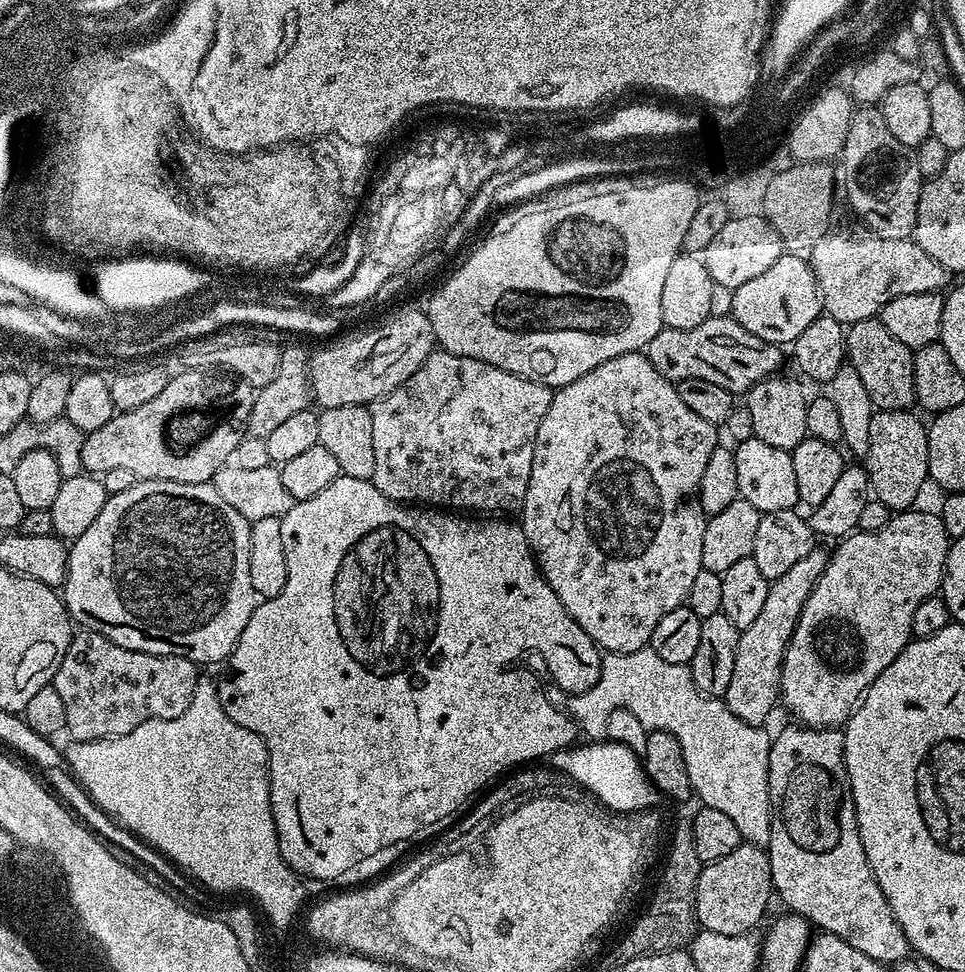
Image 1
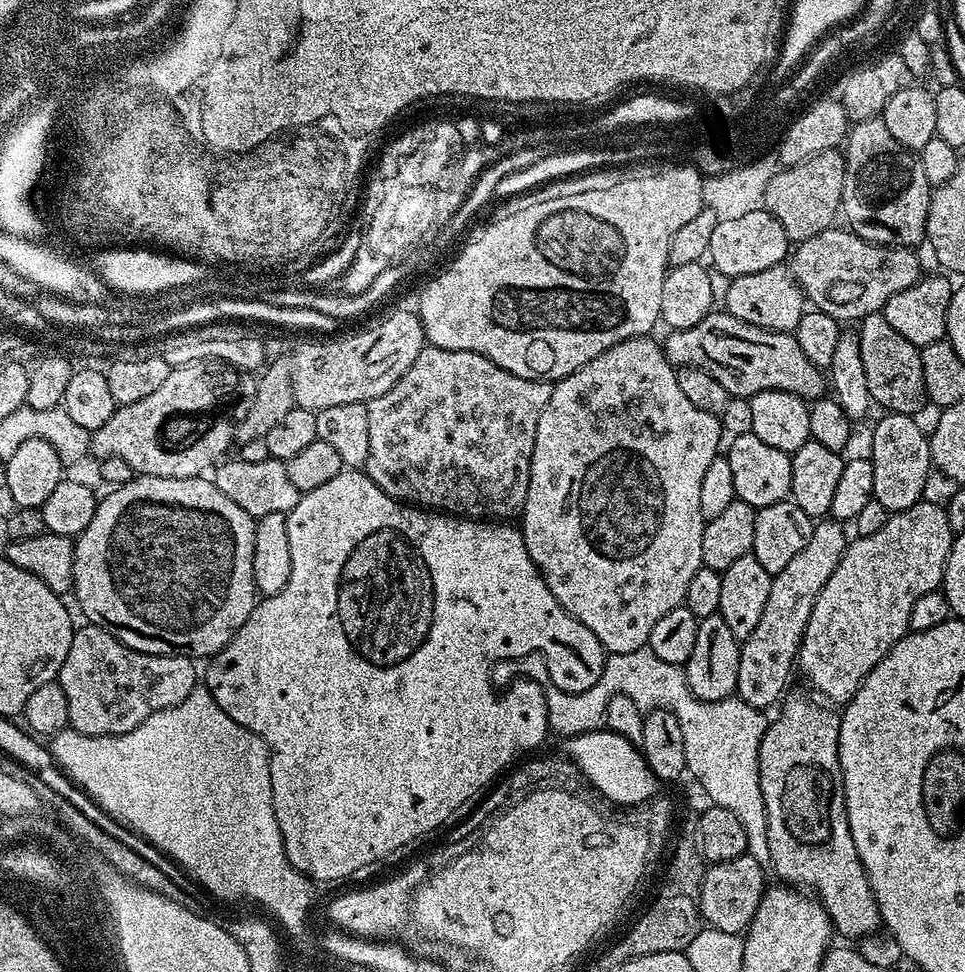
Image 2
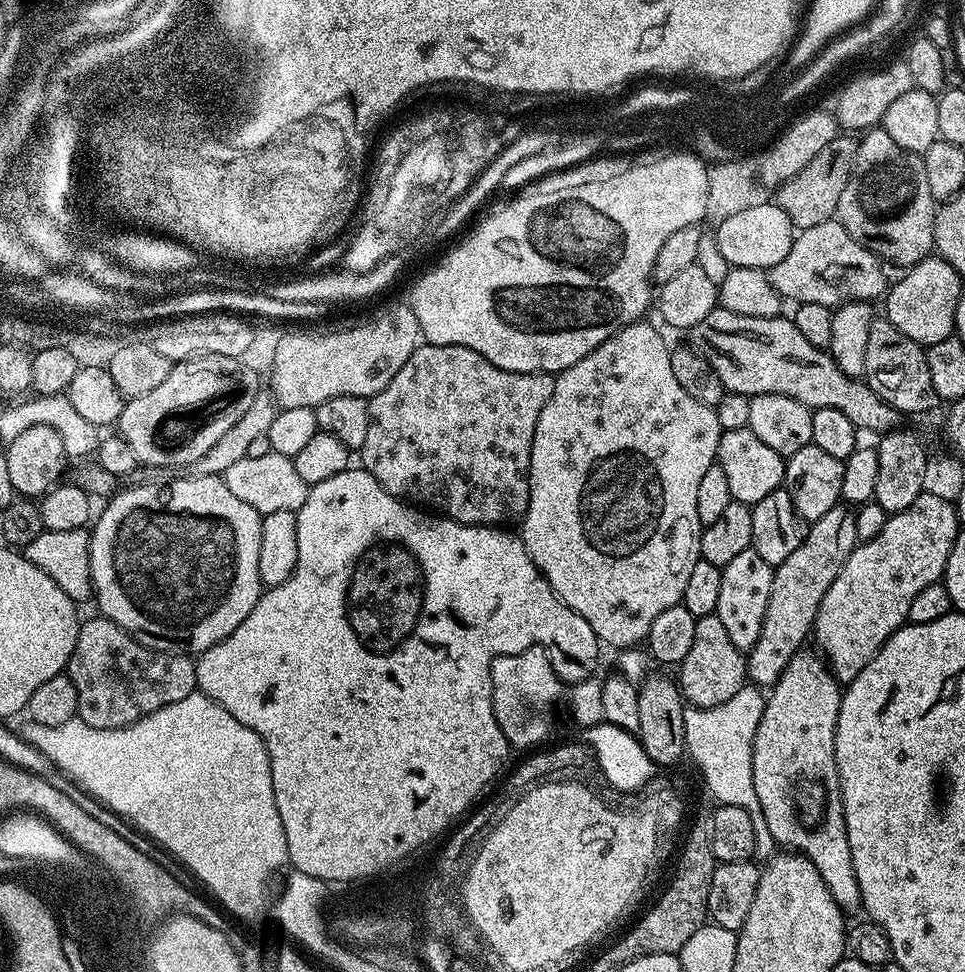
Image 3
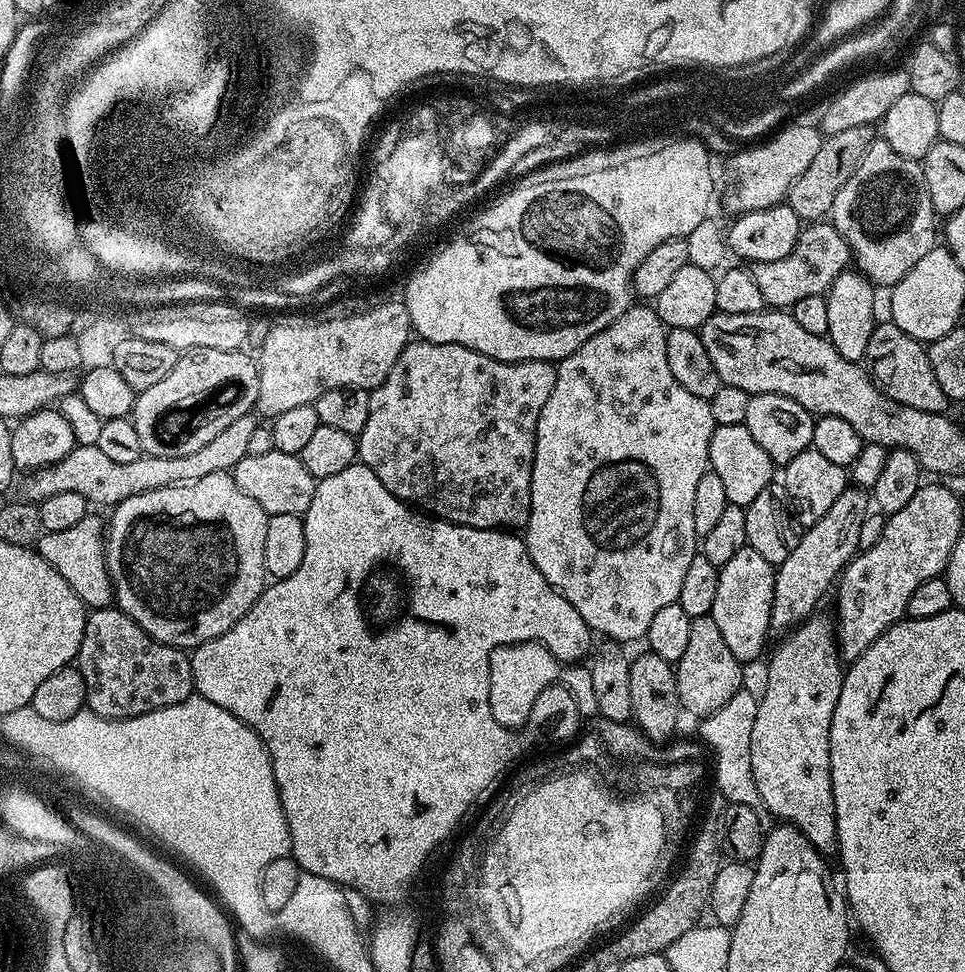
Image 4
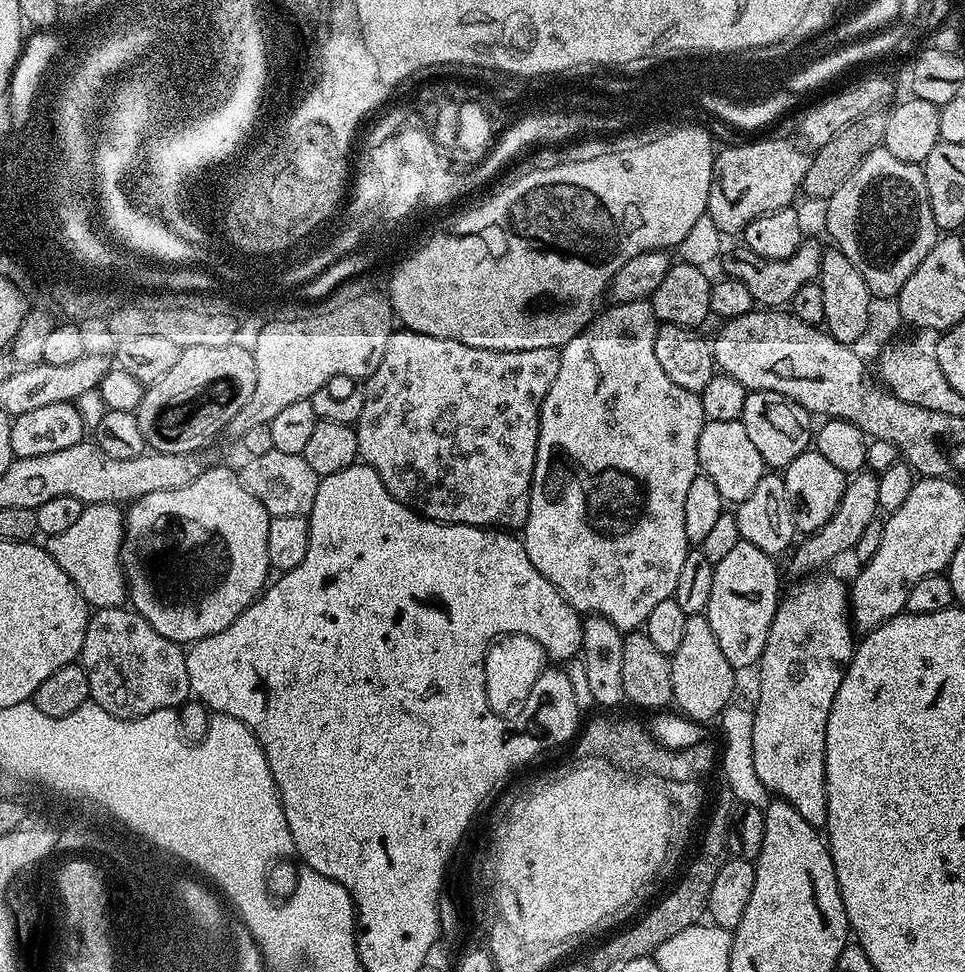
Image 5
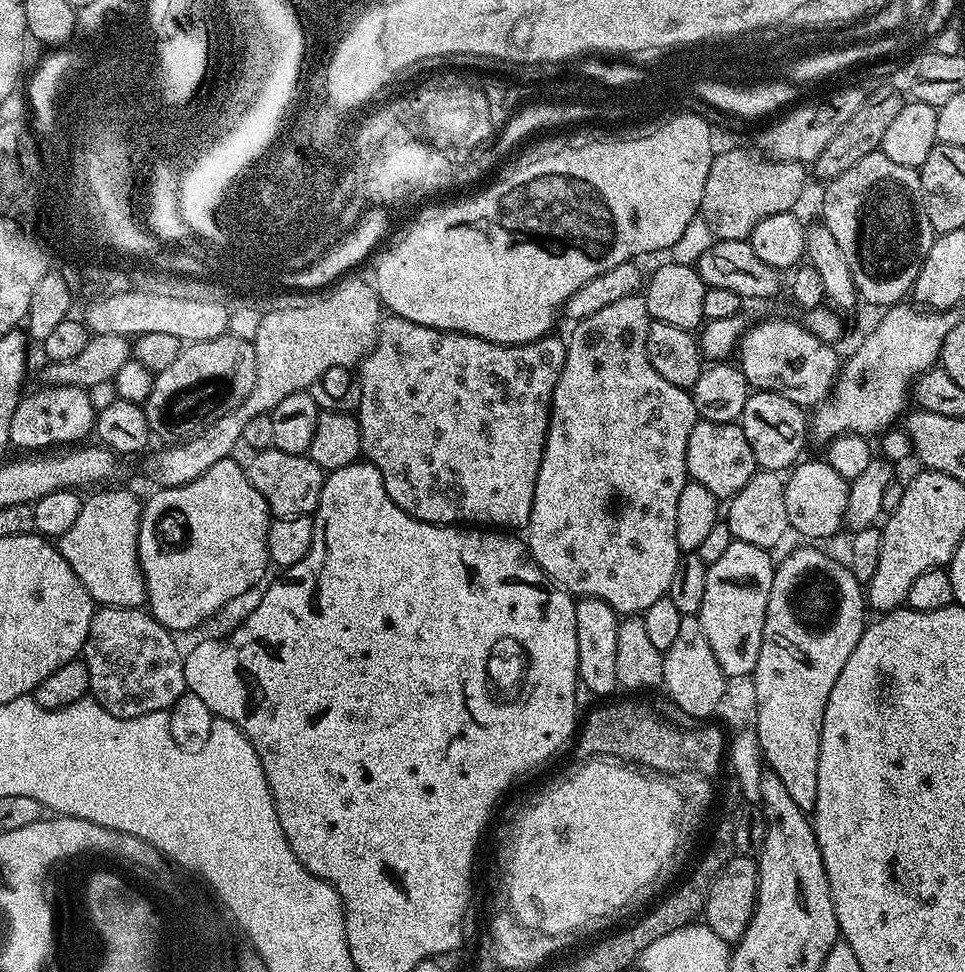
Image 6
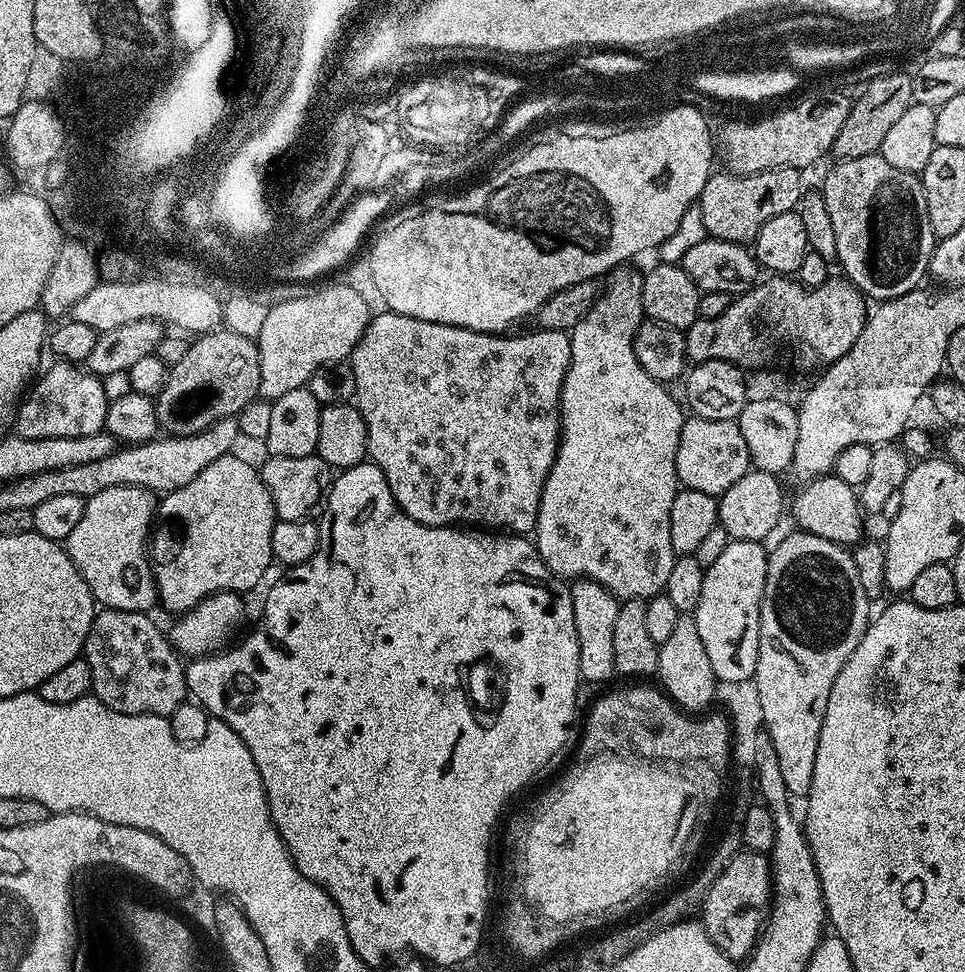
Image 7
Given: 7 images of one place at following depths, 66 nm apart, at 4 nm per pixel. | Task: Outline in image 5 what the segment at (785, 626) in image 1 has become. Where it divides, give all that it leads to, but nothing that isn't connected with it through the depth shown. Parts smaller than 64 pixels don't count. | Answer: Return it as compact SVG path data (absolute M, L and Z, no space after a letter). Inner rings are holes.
M861 470L851 477L844 485L844 493L838 502L838 510L826 522L826 526L819 528L817 532L811 533L807 538L795 545L792 556L792 568L799 574L812 574L823 564L831 562L835 556L843 552L851 553L855 549L858 538L862 538L866 526L870 526L872 520L877 519L880 507L878 506L878 482L879 475L871 470ZM800 544L800 545L799 545ZM796 552L796 553L795 553Z

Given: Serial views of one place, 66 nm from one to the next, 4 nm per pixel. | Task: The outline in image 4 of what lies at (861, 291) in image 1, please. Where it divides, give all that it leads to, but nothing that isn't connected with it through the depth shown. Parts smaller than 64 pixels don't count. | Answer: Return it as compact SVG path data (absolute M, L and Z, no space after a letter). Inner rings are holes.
M812 222L801 227L798 242L794 246L794 250L790 250L790 254L786 254L786 258L778 258L778 262L752 264L750 271L754 282L758 282L758 290L762 290L765 305L772 310L788 310L791 309L794 302L799 302L801 298L824 296L829 286L834 282L834 278L838 278L838 274L845 272L852 263L852 252L848 249L848 243L844 241L842 234L838 234L838 230L833 224Z

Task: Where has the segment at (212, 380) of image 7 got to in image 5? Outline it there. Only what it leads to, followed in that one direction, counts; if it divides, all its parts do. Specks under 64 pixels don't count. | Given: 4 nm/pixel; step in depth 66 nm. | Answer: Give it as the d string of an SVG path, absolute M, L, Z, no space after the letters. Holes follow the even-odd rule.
M232 343L226 346L190 346L183 349L181 357L170 370L147 385L140 407L136 409L136 417L142 426L142 434L149 445L160 444L160 436L152 436L152 416L156 416L156 408L160 404L172 404L172 400L184 400L184 396L192 396L200 384L208 384L208 380L216 380L216 376L232 376L236 384L240 384L240 392L254 394L254 358L250 350L244 350Z

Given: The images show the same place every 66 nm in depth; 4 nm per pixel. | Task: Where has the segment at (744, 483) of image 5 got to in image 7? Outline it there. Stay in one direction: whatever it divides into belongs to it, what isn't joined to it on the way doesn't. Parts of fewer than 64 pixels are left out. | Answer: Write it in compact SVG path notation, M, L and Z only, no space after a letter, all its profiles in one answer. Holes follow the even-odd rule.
M692 414L685 419L682 426L682 438L676 451L676 479L681 485L690 490L702 490L702 494L720 497L742 474L750 470L752 459L750 450L746 450L746 438L742 438L742 430L736 420L711 420Z

